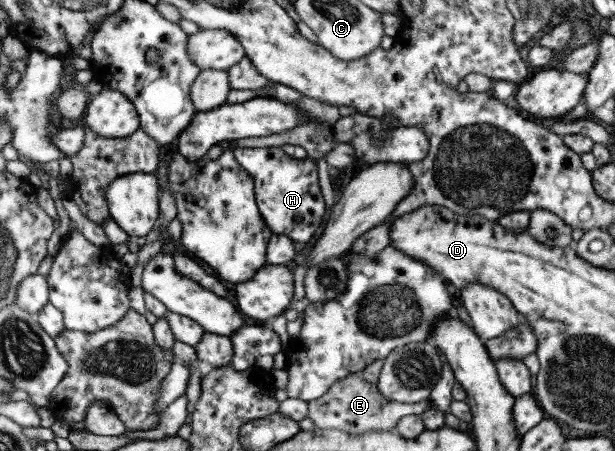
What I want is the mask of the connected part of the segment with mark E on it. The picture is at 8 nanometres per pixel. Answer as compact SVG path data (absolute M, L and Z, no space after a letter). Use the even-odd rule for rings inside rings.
M356 373L347 374L335 382L321 397L307 402L307 415L317 429L337 429L357 435L366 431L389 431L404 415L420 415L431 407L430 401L399 403L377 392L377 383L365 382Z

